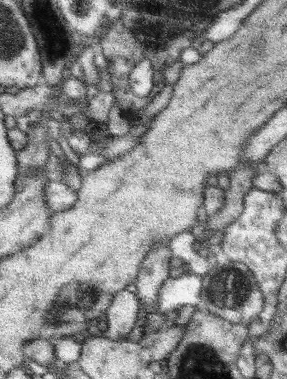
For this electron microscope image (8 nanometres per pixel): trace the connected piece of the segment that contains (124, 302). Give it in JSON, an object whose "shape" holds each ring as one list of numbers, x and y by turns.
{"shape":[[123,290,116,293,105,314,108,328,103,335,113,341,127,339,139,317,139,300,136,292]]}

